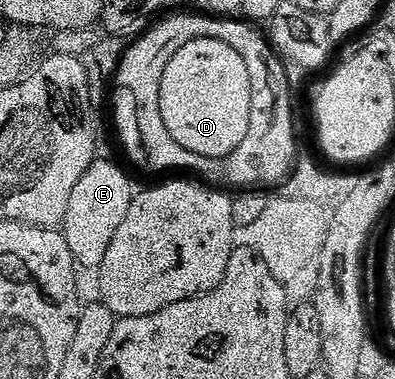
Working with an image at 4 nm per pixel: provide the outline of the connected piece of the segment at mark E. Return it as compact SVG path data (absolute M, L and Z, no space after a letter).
M102 159L95 160L80 183L76 183L76 191L72 191L72 199L68 199L68 211L60 232L68 243L68 251L72 251L75 262L83 270L96 271L102 266L104 255L108 255L108 247L112 247L112 239L116 239L116 231L120 231L120 223L128 216L135 196L136 188L129 175L120 166Z

